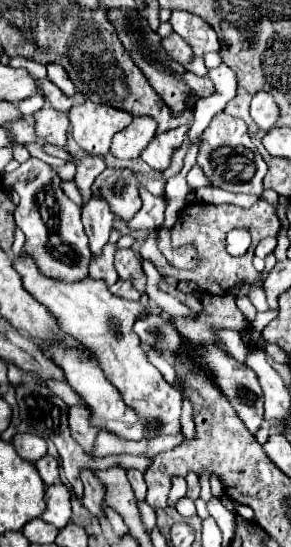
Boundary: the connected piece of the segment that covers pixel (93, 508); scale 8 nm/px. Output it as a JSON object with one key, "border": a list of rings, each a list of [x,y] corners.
{"border":[[[92,469],[82,471],[80,479],[82,479],[82,483],[84,483],[84,497],[82,497],[84,507],[86,507],[86,509],[88,509],[92,515],[102,517],[104,487],[98,483],[98,479],[94,479],[94,471],[92,471]]]}

